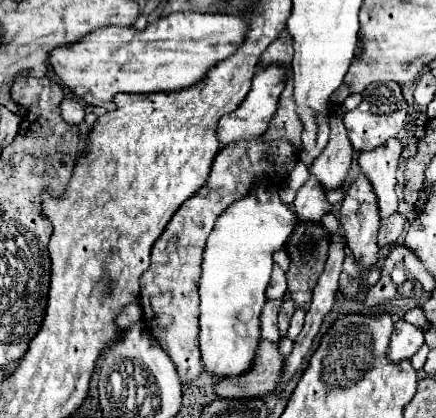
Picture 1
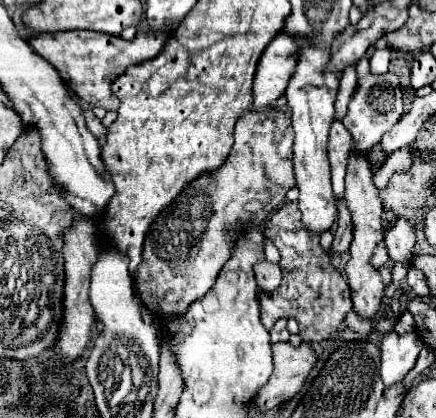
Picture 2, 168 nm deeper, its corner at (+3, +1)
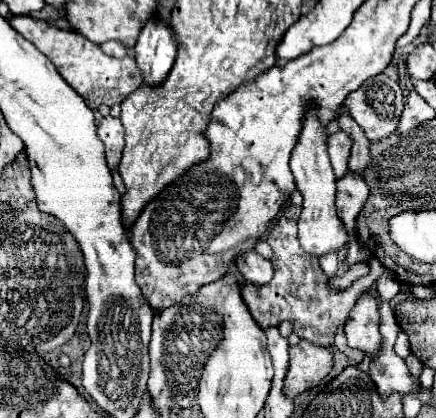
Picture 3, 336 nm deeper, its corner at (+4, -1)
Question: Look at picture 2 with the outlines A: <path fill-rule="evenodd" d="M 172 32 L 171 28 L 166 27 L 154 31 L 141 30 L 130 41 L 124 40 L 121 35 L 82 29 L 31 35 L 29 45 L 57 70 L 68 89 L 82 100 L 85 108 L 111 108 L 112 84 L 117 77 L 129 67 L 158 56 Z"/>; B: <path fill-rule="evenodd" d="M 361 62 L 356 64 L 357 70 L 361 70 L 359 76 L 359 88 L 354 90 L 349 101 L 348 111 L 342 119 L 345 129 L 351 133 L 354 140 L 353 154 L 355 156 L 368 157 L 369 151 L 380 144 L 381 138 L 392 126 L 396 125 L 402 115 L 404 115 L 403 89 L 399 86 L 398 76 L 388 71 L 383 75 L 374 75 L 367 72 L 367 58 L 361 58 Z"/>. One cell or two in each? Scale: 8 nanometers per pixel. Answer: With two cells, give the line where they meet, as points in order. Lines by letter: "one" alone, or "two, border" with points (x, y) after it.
A: one
B: one

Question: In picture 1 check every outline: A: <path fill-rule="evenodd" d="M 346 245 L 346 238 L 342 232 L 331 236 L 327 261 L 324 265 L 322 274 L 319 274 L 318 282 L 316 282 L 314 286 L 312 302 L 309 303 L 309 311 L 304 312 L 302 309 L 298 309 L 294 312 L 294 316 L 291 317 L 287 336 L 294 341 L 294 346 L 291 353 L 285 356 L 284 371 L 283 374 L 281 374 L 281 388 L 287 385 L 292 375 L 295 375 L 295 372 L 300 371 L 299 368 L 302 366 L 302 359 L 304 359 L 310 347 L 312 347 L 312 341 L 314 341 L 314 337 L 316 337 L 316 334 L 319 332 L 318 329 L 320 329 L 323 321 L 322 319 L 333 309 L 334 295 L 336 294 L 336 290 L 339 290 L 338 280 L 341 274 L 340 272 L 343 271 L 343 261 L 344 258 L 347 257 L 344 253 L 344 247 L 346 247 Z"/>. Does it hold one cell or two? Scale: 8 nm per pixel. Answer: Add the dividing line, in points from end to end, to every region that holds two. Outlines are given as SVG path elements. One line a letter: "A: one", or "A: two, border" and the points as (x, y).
A: two, border (306, 312), (302, 328), (294, 341)

